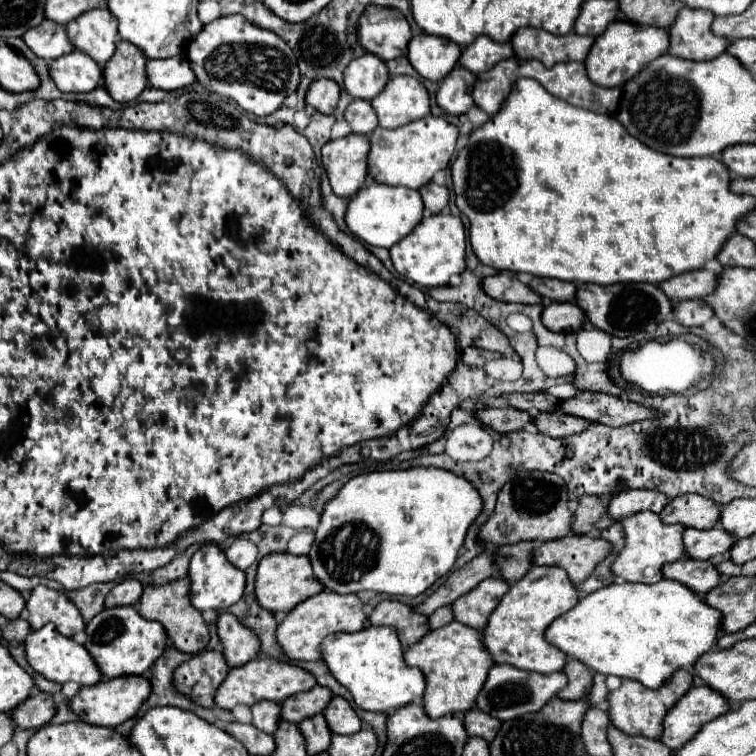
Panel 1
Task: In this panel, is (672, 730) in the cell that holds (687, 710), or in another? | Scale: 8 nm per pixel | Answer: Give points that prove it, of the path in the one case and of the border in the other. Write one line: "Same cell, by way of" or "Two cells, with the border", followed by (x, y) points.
Same cell, by way of (683, 721)

